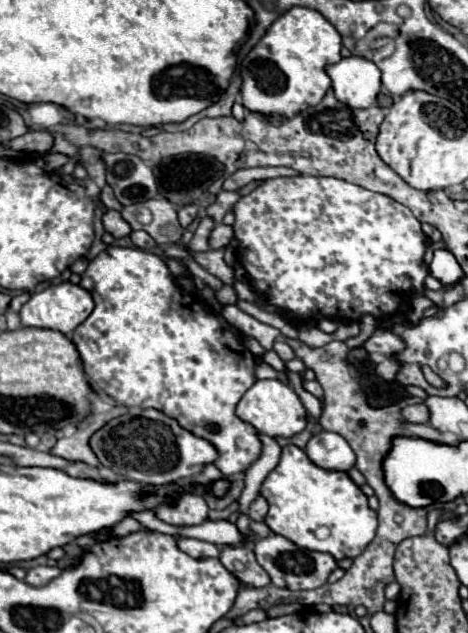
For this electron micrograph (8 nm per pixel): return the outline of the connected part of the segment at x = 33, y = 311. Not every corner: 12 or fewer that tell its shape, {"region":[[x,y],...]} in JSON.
{"region":[[71,282],[35,292],[21,326],[69,336],[93,310],[91,294]]}

